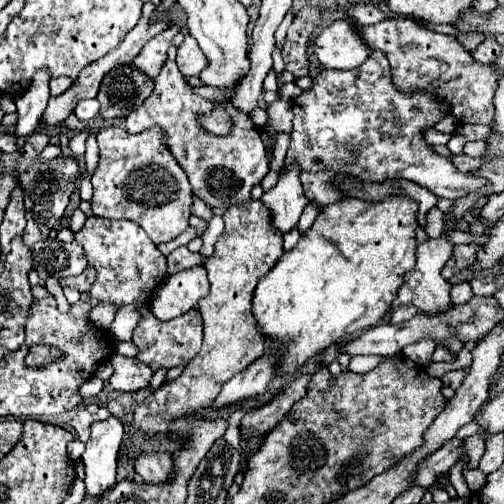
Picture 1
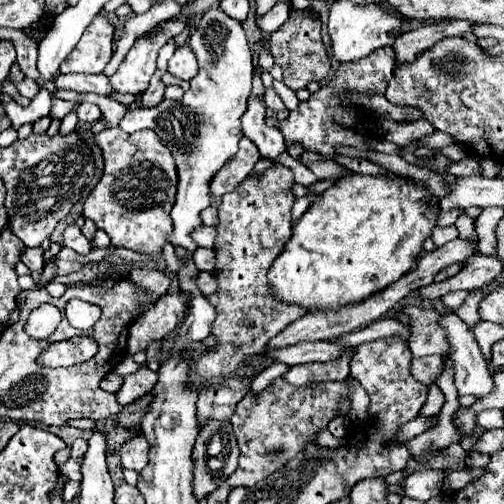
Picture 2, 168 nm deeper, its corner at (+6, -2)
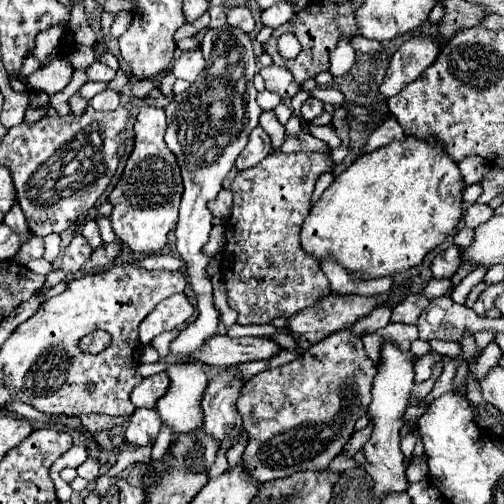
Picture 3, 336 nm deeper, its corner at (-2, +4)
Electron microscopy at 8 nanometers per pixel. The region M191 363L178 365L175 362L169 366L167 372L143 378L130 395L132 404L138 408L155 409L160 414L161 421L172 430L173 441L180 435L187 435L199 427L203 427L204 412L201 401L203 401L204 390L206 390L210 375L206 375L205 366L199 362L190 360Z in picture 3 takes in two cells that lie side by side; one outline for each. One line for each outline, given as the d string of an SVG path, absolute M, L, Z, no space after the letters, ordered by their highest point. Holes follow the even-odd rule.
M190 360L191 363L178 365L175 362L167 369L169 376L169 389L164 396L157 402L156 410L160 414L161 421L167 424L172 430L173 441L177 440L180 435L187 435L199 427L203 427L204 412L201 401L203 401L204 390L206 390L210 375L206 375L205 366L199 362Z
M167 372L143 378L130 395L132 404L138 408L155 409L157 402L169 389L169 376Z

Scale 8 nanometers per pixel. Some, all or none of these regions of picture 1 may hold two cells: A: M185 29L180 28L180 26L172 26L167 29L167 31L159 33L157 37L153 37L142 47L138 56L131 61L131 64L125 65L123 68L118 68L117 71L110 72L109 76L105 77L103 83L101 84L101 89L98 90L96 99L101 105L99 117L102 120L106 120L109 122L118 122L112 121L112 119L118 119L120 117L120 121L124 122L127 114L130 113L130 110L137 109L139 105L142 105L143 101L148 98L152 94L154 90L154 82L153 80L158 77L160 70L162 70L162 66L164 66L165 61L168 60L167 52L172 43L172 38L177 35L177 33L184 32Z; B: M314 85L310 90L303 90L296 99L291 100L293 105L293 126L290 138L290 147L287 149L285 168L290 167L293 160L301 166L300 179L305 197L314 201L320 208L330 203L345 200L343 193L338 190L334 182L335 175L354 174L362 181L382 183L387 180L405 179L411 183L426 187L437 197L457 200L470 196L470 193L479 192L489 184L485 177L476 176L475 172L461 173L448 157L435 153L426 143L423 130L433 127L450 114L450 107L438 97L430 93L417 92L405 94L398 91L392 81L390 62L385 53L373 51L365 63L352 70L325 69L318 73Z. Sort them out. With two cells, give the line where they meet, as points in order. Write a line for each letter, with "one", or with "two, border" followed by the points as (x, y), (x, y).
A: two, border (131, 64), (134, 69), (152, 80)
B: one

